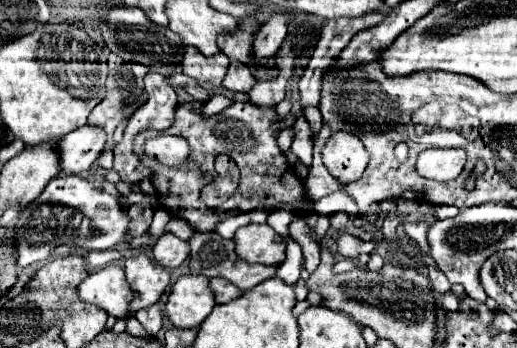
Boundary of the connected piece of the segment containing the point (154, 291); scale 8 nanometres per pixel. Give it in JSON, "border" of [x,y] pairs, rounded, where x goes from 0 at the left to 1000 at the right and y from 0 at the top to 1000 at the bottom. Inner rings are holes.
{"border":[[[284,736],[246,741],[242,793],[257,833],[257,862],[250,874],[257,897],[296,879],[327,822],[327,782],[296,759]]]}

